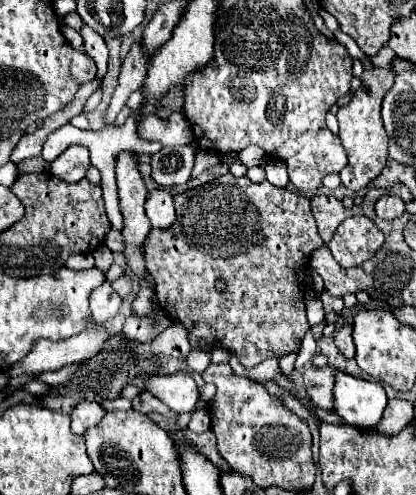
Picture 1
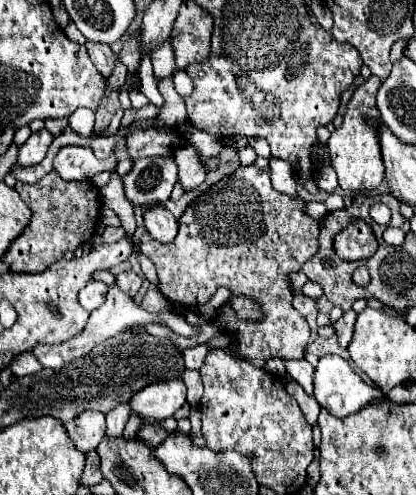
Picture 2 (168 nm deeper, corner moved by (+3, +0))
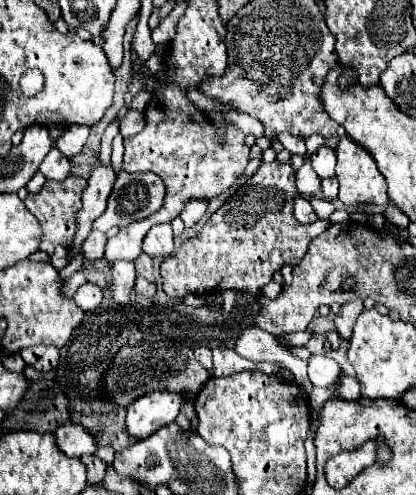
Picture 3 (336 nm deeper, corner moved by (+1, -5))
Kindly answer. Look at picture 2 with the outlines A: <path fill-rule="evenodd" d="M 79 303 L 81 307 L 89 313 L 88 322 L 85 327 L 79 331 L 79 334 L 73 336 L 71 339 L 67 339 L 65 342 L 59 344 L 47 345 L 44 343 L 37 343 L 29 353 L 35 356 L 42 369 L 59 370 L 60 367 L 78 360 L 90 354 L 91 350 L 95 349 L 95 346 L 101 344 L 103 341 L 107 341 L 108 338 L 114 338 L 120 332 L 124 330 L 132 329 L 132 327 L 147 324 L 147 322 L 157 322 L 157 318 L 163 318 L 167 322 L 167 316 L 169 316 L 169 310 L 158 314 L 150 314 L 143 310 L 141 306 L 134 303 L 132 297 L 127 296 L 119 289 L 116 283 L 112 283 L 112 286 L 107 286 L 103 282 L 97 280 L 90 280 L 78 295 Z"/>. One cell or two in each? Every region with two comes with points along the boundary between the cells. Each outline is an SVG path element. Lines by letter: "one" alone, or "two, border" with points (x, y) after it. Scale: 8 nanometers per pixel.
A: two, border (110, 286), (105, 300), (89, 313)

